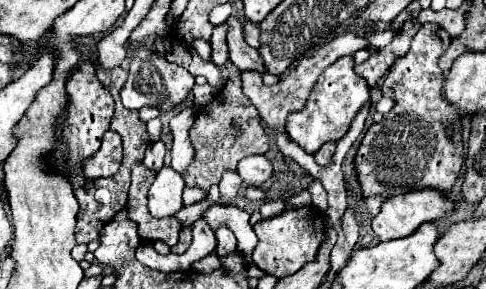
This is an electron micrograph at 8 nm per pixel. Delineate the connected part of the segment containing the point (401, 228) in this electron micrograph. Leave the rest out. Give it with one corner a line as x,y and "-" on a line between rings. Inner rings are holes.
423,187
423,191
411,191
411,193
403,193
403,195
393,195
383,203
379,215
373,217
373,231
375,231
379,241
401,239
401,237
411,235
421,223
433,223
433,221
445,219
455,209
457,209
457,203
455,203
453,193
449,197
439,195
439,191
431,191
431,187

